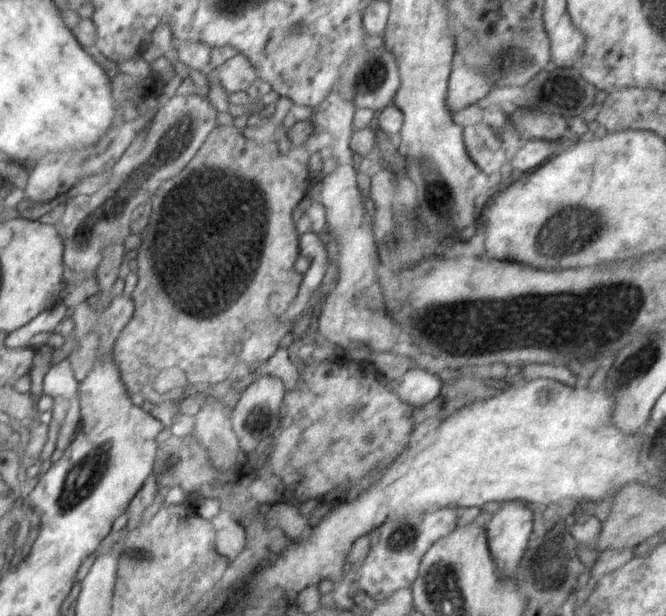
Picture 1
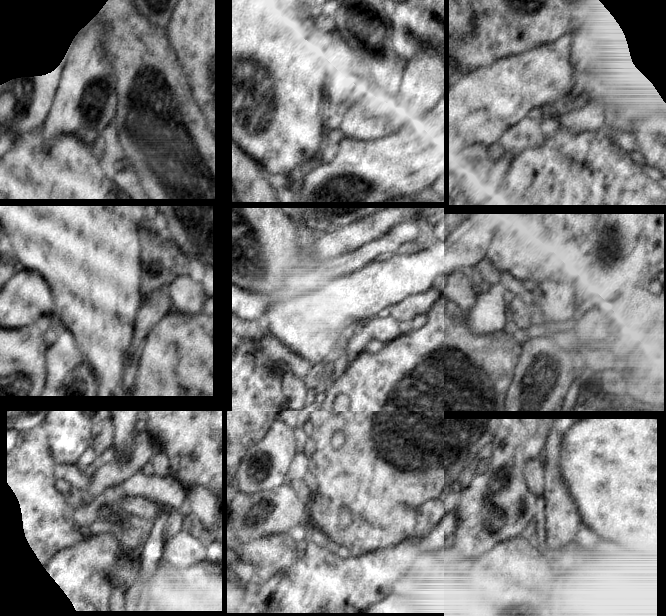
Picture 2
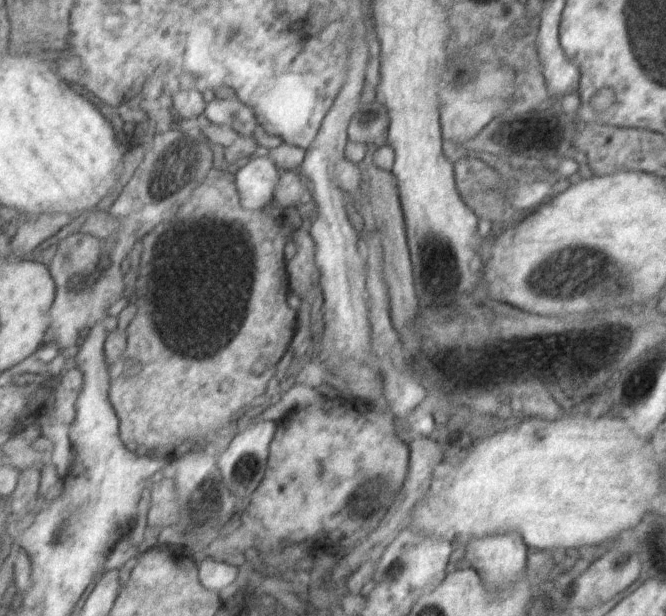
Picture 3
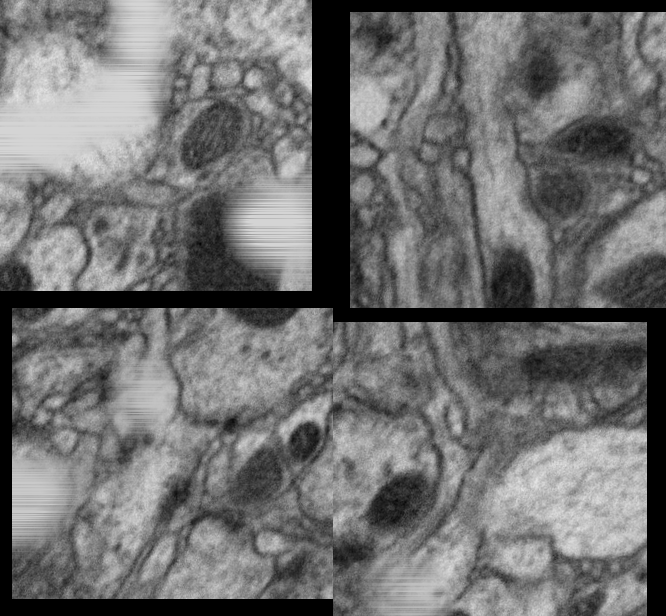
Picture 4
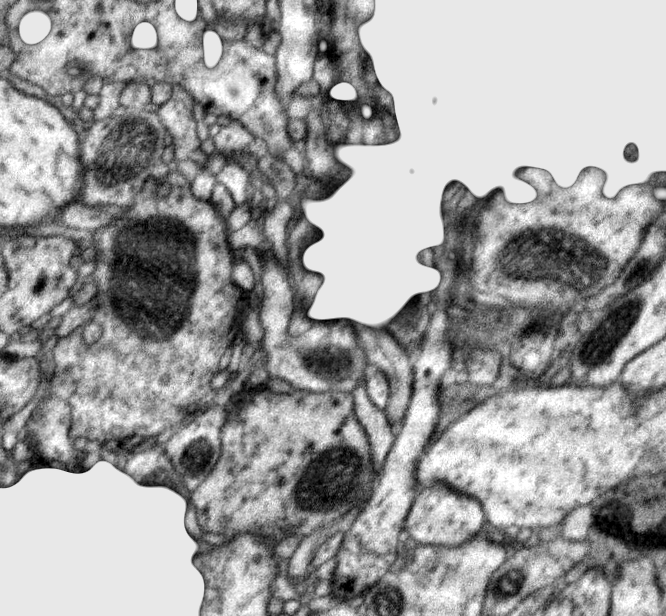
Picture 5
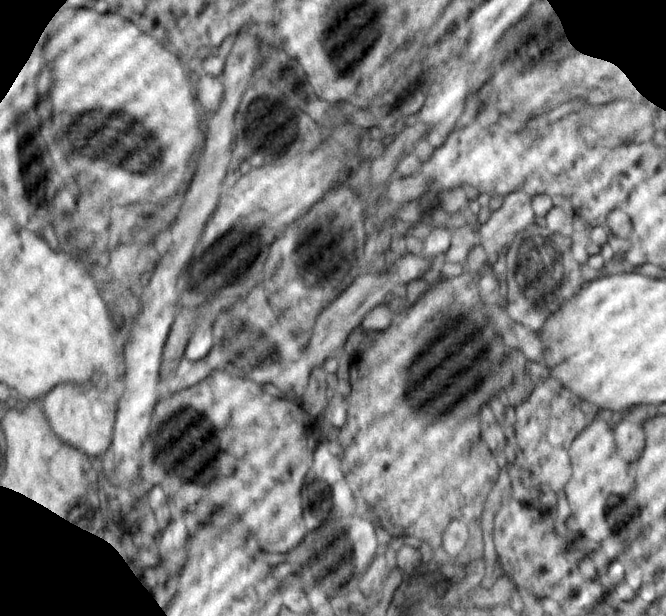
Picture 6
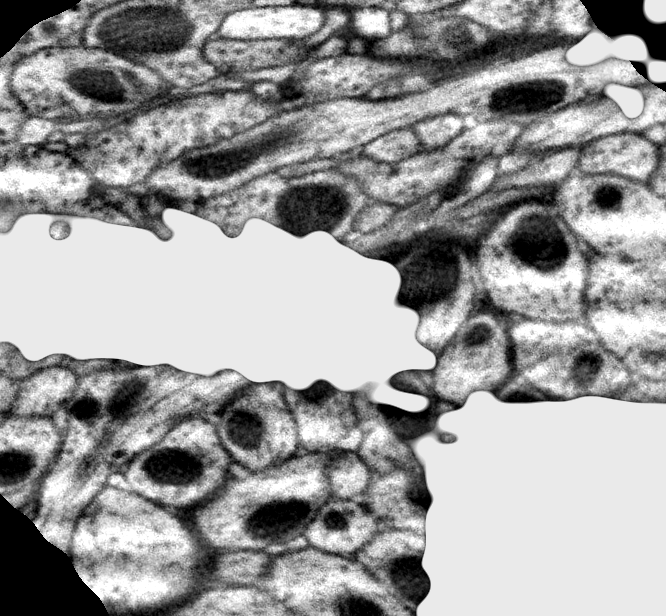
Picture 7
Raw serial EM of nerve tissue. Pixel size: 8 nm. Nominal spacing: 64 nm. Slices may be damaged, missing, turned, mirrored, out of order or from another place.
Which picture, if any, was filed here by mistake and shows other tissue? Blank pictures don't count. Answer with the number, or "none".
7

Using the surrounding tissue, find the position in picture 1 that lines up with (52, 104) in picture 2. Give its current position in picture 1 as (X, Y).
(663, 391)

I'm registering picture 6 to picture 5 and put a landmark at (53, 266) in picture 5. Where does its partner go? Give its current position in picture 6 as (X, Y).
(542, 409)

